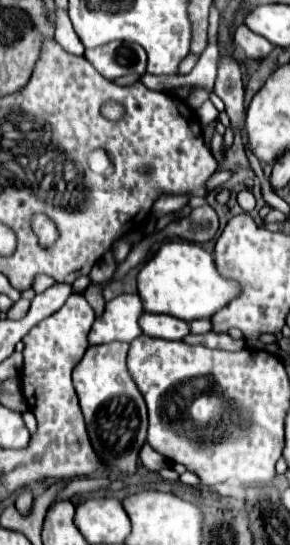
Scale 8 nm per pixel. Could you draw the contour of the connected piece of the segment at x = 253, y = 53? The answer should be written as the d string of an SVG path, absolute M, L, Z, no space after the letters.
M239 25L235 31L233 31L233 39L235 43L245 51L245 55L249 59L259 59L259 57L267 57L271 51L273 51L273 45L261 37L261 35L255 35L249 27L245 25Z

